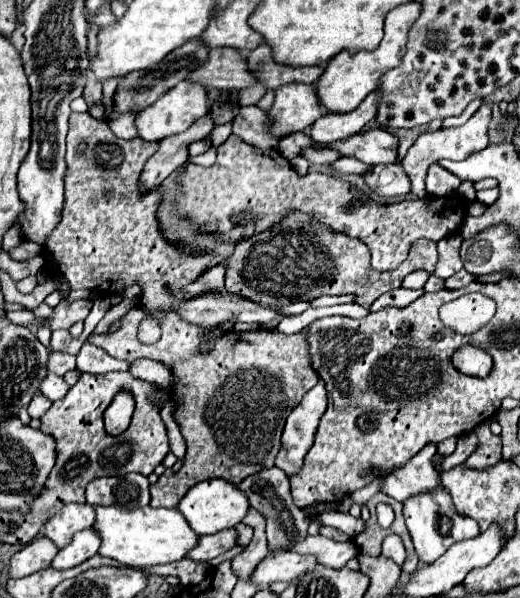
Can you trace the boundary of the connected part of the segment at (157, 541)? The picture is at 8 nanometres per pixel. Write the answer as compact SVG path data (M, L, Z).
M97 506L95 508L95 528L99 530L103 544L99 548L101 556L115 558L123 566L151 568L157 564L169 564L187 556L195 544L199 544L199 534L193 532L185 516L177 508L135 508L119 510L115 506Z

